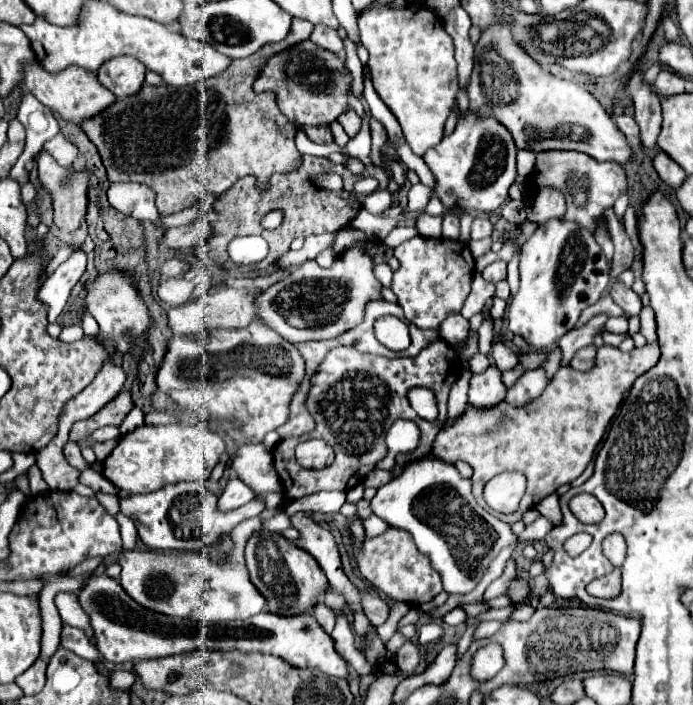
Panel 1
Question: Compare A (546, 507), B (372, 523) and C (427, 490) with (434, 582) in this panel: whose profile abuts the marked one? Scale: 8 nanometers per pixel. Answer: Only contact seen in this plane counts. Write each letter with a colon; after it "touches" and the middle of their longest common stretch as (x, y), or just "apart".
A: apart
B: touches (377, 535)
C: touches (421, 553)

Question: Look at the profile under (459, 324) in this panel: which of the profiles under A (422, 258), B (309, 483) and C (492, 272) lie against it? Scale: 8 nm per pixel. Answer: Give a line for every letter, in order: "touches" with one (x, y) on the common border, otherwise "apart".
A: touches (447, 316)
B: touches (445, 341)
C: apart

